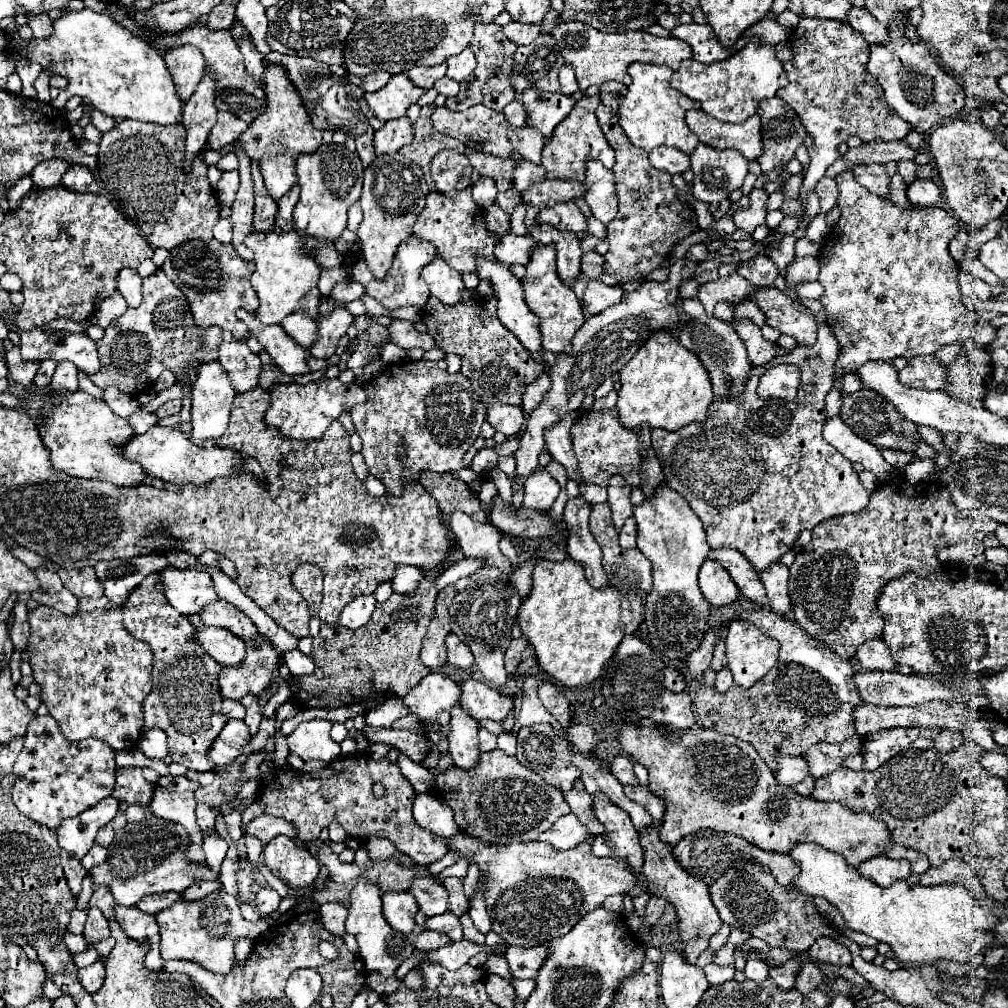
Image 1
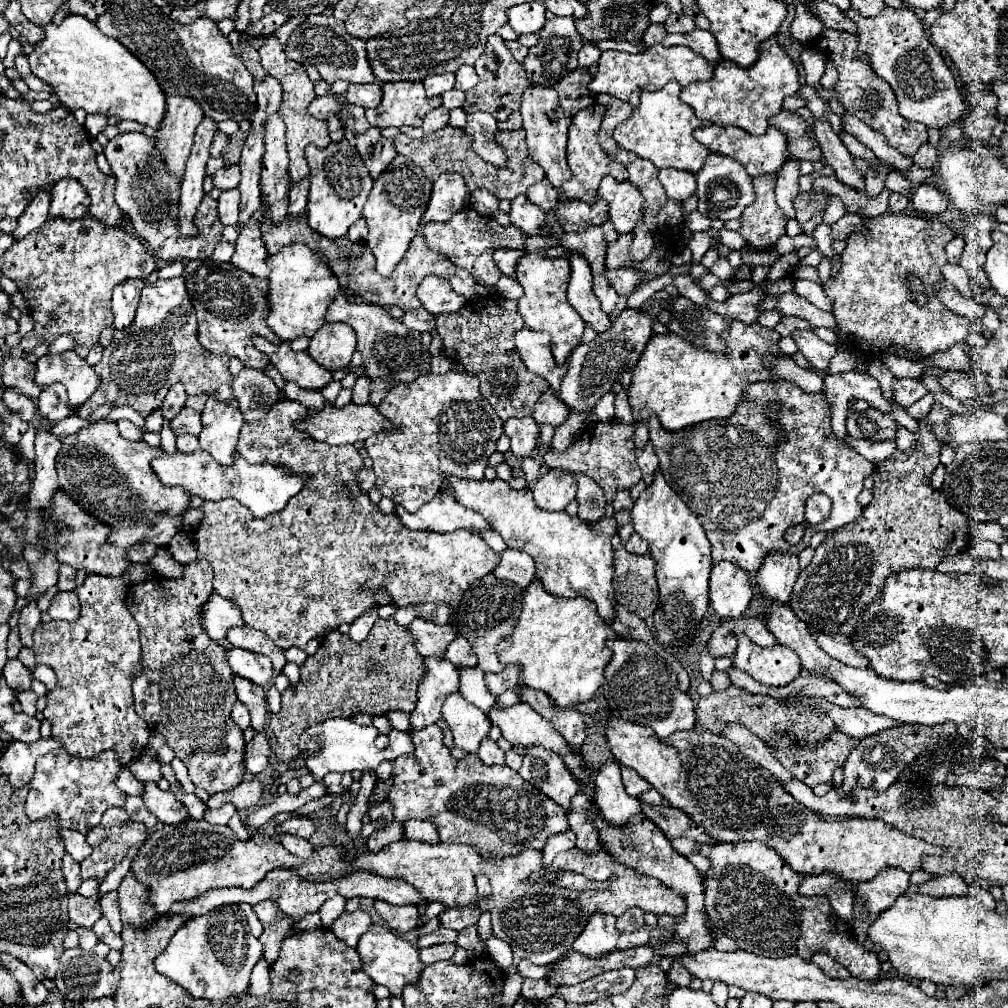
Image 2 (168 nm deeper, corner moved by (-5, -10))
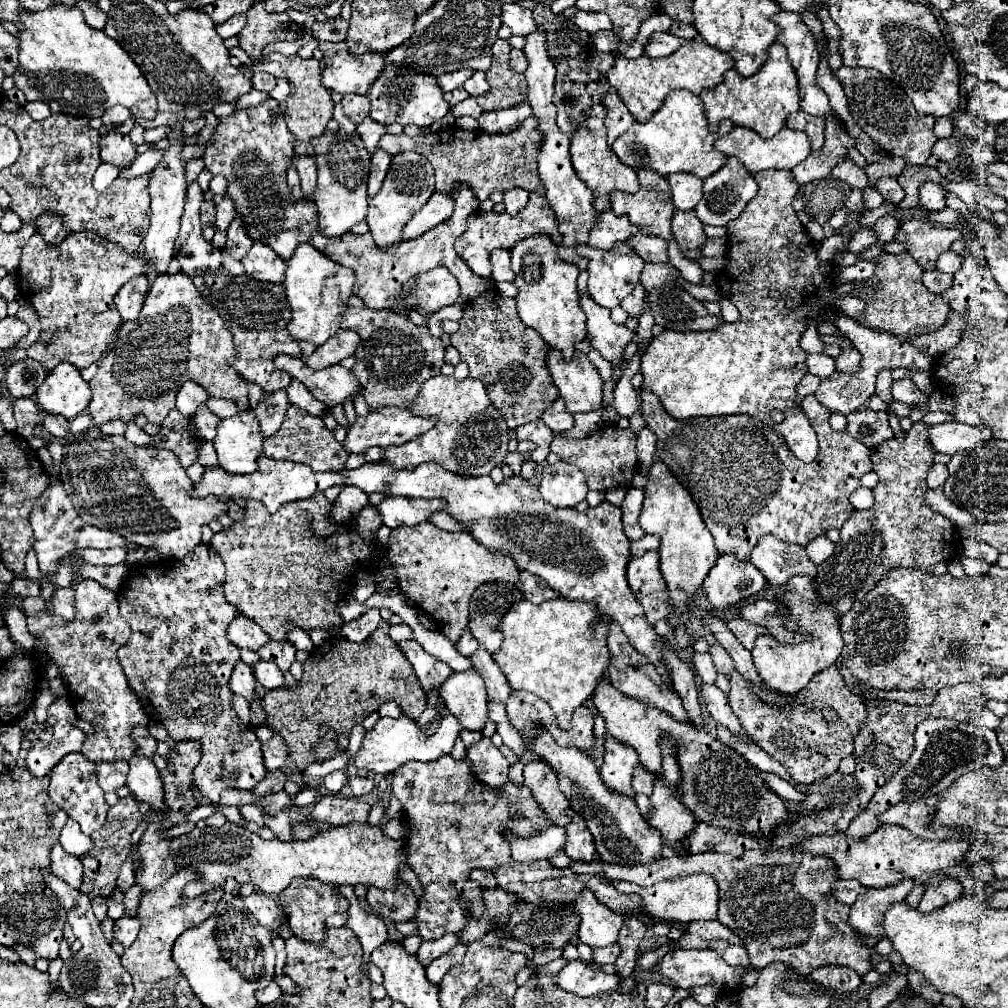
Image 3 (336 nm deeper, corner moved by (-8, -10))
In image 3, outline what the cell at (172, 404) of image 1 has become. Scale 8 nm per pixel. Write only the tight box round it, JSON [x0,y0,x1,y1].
[191,406,219,440]

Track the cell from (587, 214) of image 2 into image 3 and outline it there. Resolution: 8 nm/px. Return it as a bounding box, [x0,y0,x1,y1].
[589,208,639,248]

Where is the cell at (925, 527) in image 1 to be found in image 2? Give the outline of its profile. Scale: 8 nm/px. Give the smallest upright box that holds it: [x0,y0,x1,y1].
[790,420,970,636]

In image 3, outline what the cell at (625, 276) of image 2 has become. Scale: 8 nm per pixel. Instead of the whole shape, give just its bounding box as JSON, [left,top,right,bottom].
[621,284,645,318]

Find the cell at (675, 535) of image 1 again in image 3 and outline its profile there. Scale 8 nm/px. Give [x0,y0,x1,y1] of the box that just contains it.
[639,460,719,614]

